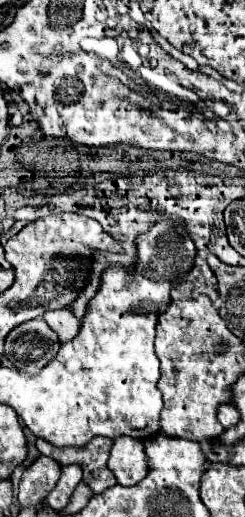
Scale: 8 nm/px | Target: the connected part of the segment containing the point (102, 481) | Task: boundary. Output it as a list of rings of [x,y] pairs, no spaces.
[[[93,437],[83,449],[55,447],[45,439],[37,439],[37,449],[41,455],[53,457],[61,465],[79,463],[83,467],[83,481],[93,489],[93,493],[103,493],[117,483],[111,469],[107,467],[111,445],[113,439],[107,437]]]

